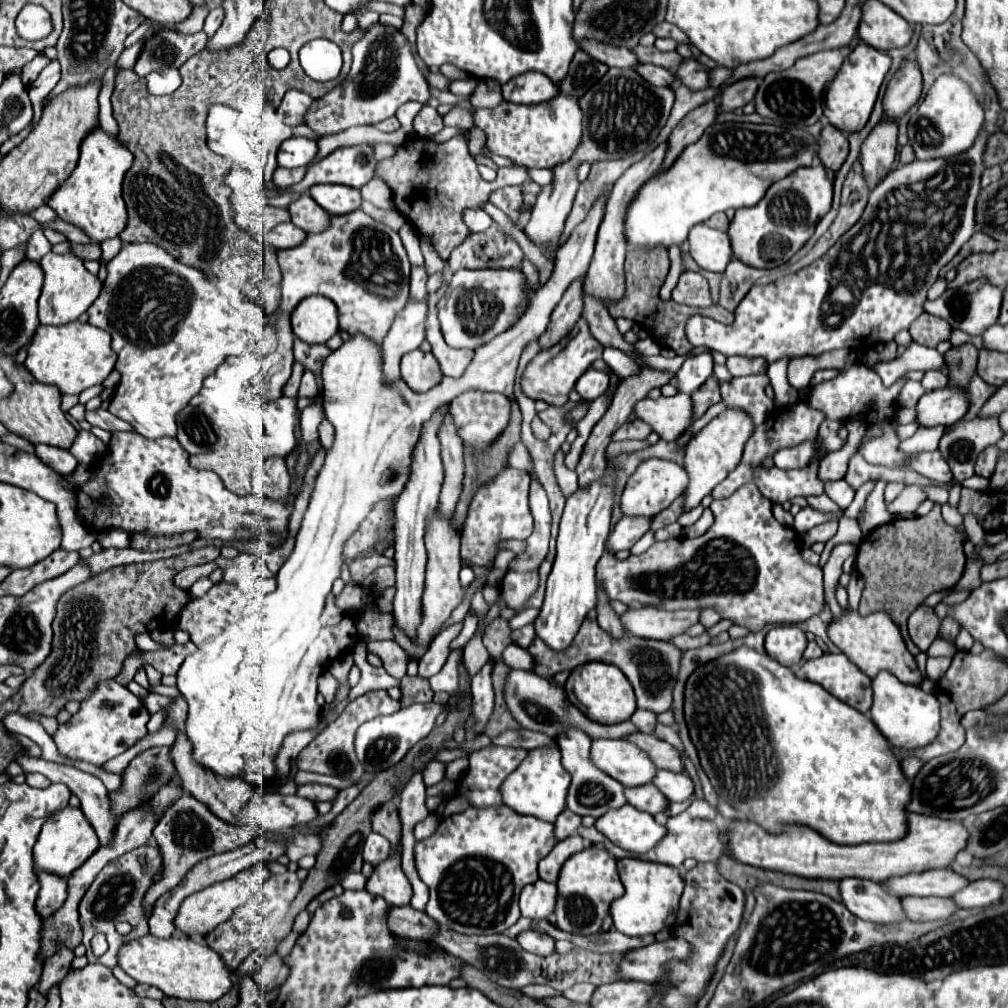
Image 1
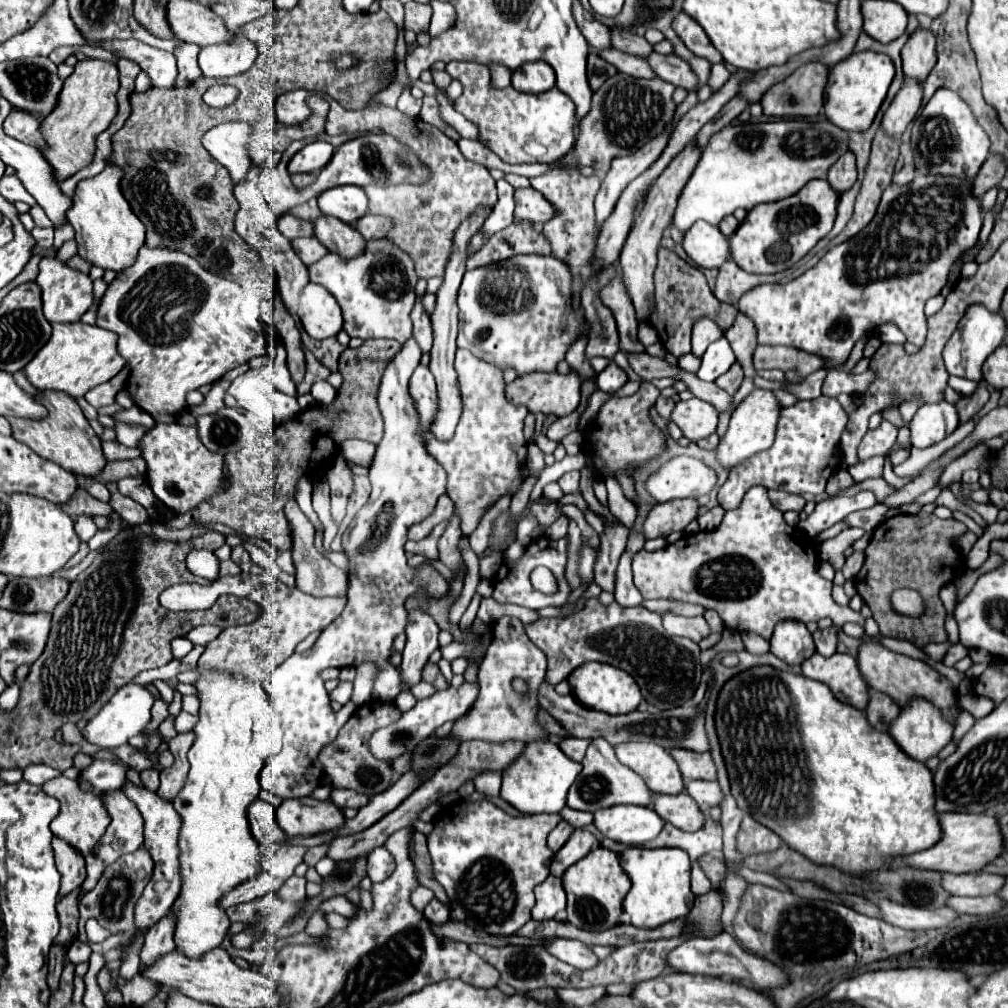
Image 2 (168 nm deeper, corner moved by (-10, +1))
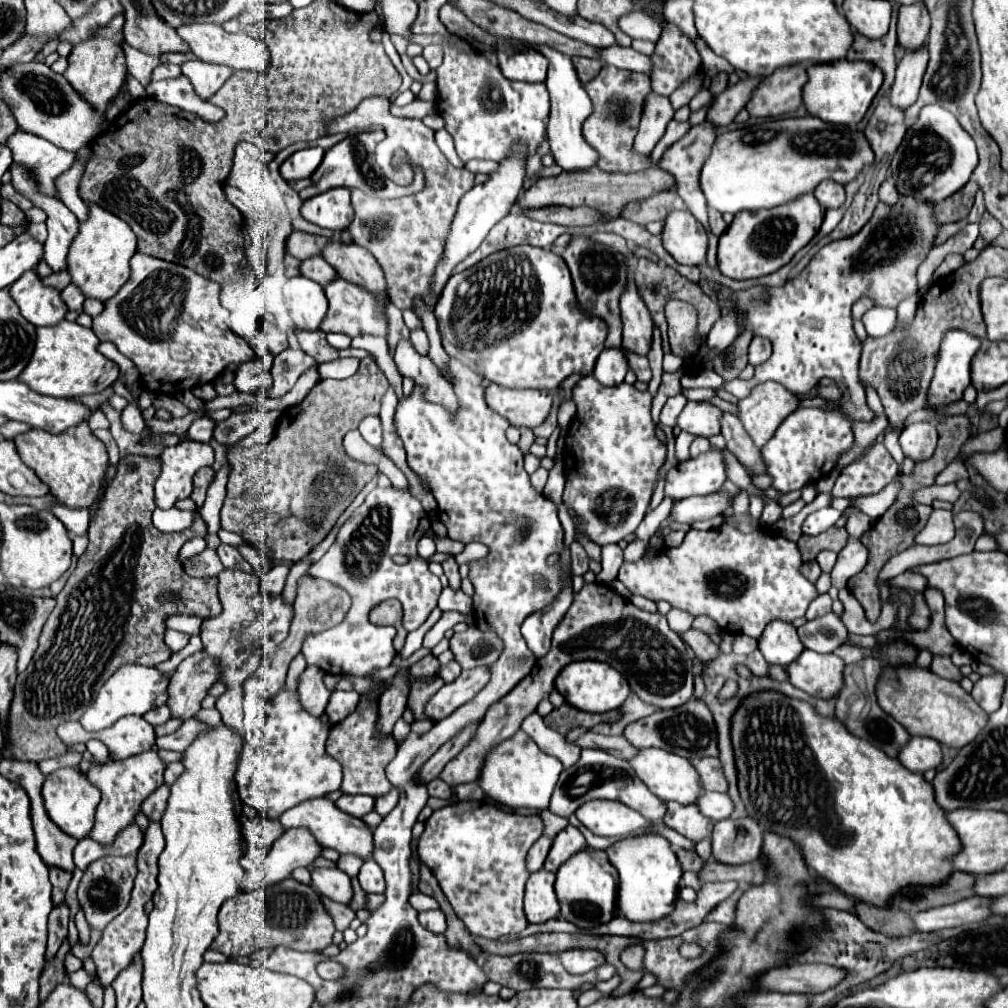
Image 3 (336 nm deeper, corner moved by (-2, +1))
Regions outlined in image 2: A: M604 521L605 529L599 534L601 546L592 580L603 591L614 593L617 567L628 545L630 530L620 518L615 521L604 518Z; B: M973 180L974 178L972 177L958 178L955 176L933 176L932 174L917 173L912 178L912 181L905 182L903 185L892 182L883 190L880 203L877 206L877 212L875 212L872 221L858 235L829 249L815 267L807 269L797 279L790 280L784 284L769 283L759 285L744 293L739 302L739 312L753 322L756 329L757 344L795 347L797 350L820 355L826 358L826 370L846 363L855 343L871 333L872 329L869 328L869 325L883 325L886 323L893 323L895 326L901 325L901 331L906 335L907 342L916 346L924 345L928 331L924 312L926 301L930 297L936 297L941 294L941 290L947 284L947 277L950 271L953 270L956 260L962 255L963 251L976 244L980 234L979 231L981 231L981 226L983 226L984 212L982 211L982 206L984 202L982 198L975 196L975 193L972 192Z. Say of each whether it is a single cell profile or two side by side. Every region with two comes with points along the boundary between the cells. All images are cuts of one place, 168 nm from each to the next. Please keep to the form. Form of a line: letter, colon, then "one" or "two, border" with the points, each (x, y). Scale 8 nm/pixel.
A: one
B: one

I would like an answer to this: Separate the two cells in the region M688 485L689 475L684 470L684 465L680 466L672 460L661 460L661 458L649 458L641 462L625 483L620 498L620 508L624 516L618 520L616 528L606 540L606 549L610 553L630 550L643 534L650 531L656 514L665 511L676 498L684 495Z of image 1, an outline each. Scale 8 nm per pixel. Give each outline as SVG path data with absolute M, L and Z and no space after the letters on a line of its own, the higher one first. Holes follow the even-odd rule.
M649 458L639 464L635 473L625 483L620 498L620 508L626 516L656 517L656 514L665 511L676 498L684 495L688 485L689 475L684 470L684 465L680 466L672 460Z
M626 516L618 520L616 528L606 540L606 549L610 553L616 553L620 550L630 550L632 546L651 529L654 517L644 516Z

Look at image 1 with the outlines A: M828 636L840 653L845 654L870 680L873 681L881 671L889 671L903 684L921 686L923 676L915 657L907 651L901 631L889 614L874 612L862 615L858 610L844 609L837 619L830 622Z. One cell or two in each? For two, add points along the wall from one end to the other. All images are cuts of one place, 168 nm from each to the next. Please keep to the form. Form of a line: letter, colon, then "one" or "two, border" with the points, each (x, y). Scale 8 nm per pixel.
A: one

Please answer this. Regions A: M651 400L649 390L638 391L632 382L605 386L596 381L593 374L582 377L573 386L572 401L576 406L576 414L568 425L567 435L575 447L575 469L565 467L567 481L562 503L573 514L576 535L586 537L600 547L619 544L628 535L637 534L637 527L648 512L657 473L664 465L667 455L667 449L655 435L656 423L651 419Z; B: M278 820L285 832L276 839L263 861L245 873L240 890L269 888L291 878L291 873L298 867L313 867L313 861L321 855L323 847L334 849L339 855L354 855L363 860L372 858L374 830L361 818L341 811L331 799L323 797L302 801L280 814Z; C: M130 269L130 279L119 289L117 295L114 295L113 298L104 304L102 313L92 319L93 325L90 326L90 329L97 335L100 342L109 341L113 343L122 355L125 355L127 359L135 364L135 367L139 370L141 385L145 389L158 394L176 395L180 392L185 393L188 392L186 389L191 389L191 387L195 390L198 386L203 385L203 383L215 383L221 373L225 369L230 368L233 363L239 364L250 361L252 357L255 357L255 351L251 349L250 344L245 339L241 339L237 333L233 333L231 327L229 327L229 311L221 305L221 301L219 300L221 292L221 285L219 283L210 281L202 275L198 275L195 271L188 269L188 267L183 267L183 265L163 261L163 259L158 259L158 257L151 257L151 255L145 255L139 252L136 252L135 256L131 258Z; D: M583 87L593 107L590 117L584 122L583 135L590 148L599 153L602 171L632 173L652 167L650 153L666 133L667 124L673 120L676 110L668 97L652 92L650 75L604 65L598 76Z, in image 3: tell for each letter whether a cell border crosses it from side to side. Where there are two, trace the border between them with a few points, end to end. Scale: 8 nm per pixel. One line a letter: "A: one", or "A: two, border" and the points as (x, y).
A: one
B: two, border (285, 829), (305, 827), (323, 846)
C: one
D: two, border (651, 92), (645, 96), (633, 139), (633, 148), (648, 156)

